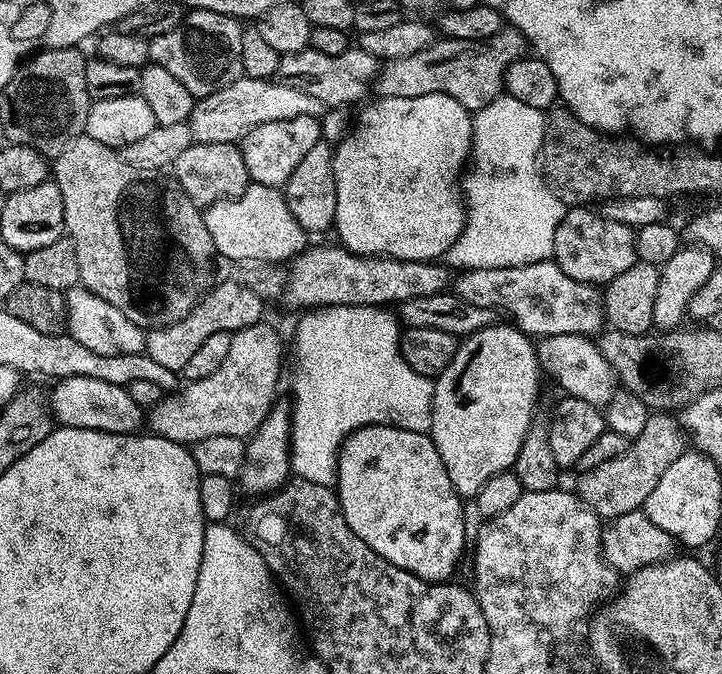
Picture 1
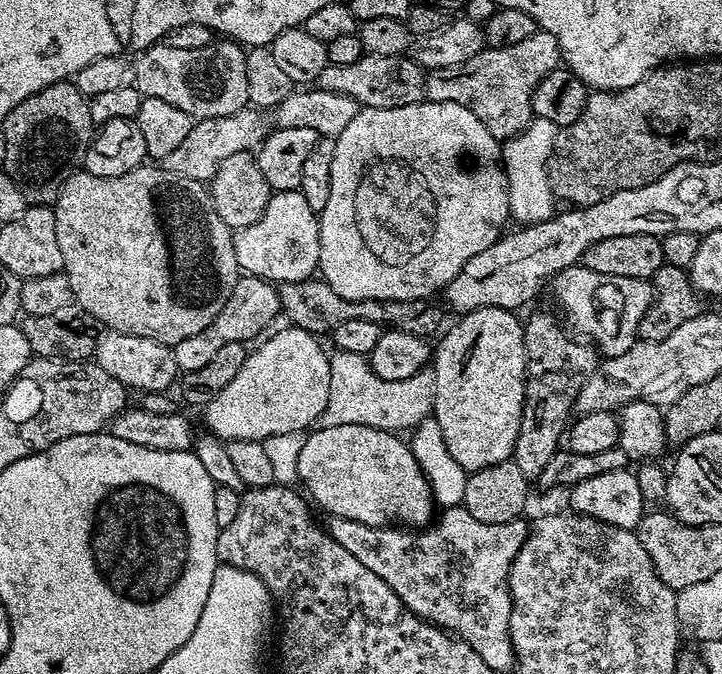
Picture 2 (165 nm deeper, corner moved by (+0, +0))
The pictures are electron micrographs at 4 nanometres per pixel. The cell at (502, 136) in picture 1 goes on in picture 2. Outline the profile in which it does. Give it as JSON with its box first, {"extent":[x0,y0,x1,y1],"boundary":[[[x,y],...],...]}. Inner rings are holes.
{"extent":[502,118,558,225],"boundary":[[[533,118],[516,136],[502,144],[502,163],[508,179],[508,210],[517,225],[537,224],[554,215],[554,197],[548,181],[548,159],[558,129],[546,118]]]}

